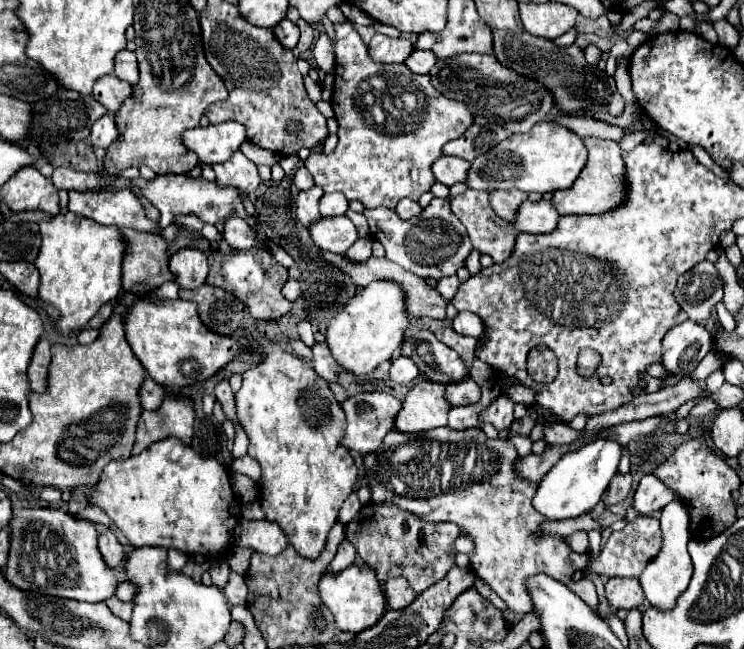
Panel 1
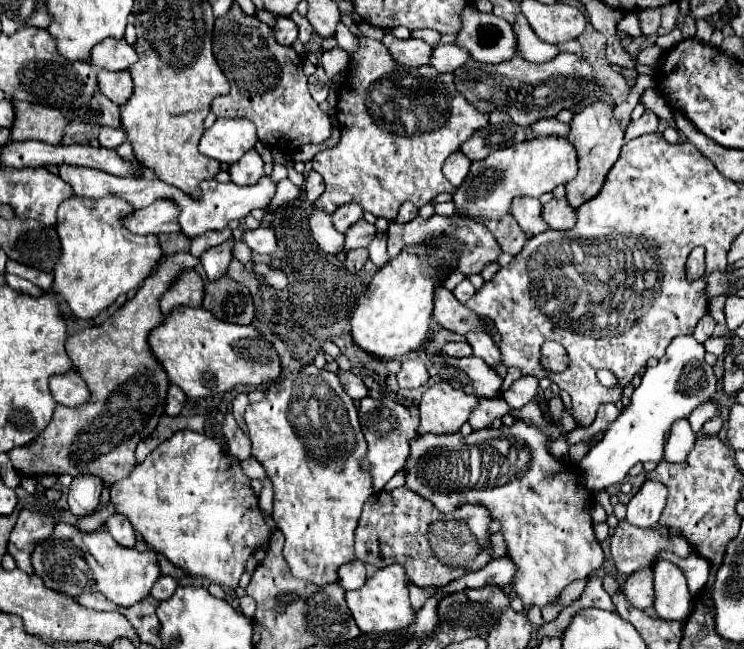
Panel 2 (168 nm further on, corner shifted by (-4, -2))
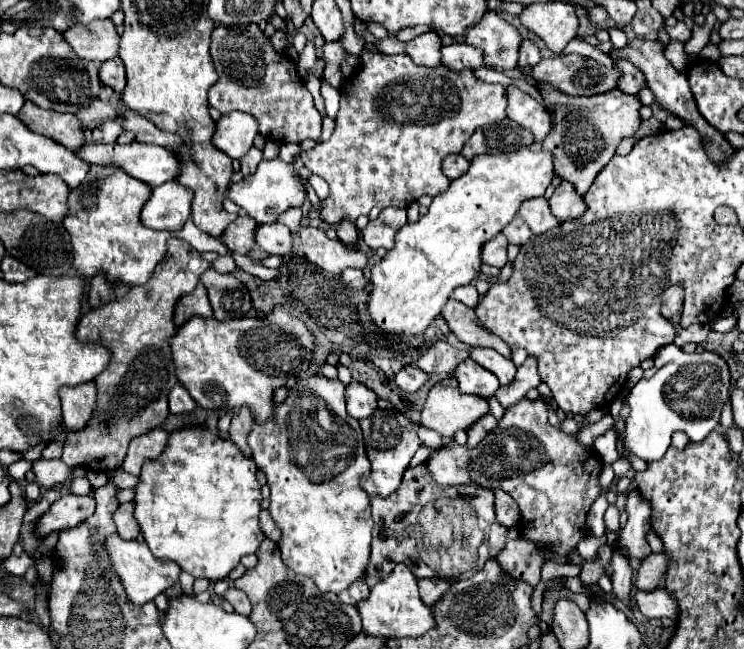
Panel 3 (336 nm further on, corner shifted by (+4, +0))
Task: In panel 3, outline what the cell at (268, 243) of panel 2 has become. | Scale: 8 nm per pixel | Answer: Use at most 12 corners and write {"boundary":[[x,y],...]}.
{"boundary":[[285,224],[257,228],[257,244],[269,254],[291,252]]}

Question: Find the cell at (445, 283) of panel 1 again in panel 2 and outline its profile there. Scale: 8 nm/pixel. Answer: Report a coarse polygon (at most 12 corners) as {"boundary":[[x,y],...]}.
{"boundary":[[463,280],[453,290],[455,298],[463,304],[473,296],[475,288]]}

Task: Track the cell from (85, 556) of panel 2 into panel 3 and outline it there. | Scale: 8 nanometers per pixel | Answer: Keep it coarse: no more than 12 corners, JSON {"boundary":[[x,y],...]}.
{"boundary":[[113,534],[105,544],[133,604],[179,582],[179,564]]}

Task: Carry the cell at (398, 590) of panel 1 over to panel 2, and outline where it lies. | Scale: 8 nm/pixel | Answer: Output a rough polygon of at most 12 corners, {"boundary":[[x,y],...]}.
{"boundary":[[409,584],[411,608],[419,610],[437,588]]}

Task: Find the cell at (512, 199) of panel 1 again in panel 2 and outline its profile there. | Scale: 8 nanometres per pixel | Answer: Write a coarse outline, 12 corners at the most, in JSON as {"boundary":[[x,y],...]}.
{"boundary":[[531,196],[511,202],[511,216],[529,236],[545,232],[541,202]]}

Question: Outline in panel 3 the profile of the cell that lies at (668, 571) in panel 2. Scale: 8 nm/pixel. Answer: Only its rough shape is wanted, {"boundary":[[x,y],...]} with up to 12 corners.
{"boundary":[[665,588],[637,591],[645,618],[677,618],[677,602]]}

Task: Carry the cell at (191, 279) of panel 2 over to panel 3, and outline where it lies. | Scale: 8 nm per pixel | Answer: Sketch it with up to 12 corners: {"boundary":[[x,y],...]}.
{"boundary":[[199,284],[179,300],[175,324],[183,326],[191,316],[211,318],[207,290]]}

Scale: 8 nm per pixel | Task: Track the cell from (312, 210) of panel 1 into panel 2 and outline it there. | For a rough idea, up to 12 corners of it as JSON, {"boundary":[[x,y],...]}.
{"boundary":[[311,206],[309,228],[329,254],[341,252],[343,234],[331,216]]}

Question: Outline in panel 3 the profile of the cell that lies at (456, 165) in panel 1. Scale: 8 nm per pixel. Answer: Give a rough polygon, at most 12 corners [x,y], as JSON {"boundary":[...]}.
{"boundary":[[449,154],[443,160],[443,172],[451,180],[459,178],[469,160],[461,154]]}

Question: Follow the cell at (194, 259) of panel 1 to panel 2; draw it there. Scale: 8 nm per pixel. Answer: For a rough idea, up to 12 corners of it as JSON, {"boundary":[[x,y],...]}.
{"boundary":[[231,240],[205,250],[199,260],[209,280],[225,276]]}

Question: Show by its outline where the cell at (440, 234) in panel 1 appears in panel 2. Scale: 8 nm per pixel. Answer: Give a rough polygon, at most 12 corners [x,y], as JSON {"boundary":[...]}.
{"boundary":[[461,214],[387,228],[387,252],[449,248],[465,276],[501,254],[493,234]]}

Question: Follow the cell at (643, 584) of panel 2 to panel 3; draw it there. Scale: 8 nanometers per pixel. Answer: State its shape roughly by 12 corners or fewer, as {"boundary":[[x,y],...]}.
{"boundary":[[651,552],[637,570],[637,588],[661,584],[669,568],[665,552]]}

